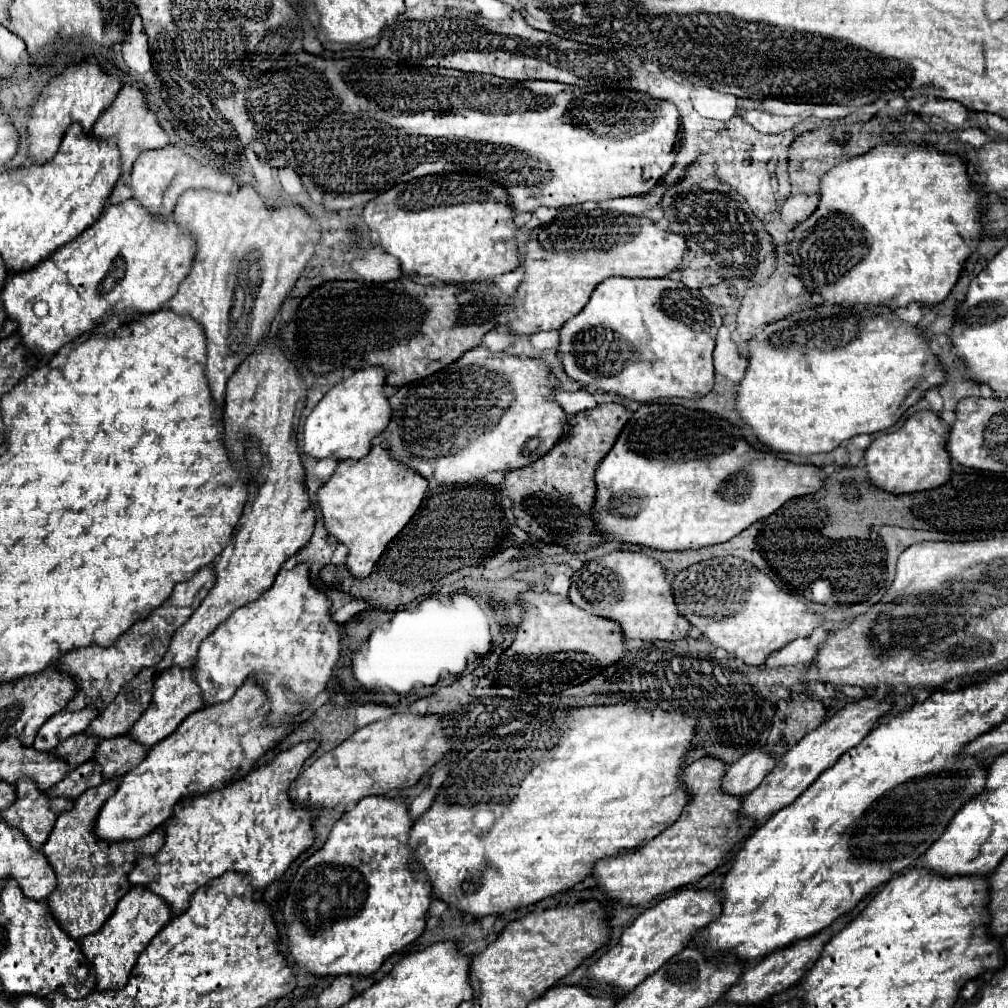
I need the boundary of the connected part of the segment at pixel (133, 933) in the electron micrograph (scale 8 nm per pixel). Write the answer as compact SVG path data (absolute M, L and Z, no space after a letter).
M133 887L117 905L113 915L107 919L103 929L95 935L81 939L81 953L95 967L97 989L99 991L119 991L129 979L129 973L139 957L139 953L149 945L149 941L159 933L165 923L171 921L171 911L167 903L145 887Z

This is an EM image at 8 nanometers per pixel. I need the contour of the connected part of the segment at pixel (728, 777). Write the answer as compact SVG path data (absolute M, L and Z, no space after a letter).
M755 749L727 767L727 773L721 781L721 791L735 797L743 797L751 789L755 789L775 765L777 759L769 757L767 751Z

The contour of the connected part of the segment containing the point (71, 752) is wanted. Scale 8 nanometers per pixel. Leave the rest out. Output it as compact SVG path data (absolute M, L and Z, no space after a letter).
M79 733L79 735L73 735L73 737L65 739L65 741L61 741L57 745L55 753L57 753L57 757L61 757L69 765L69 769L75 769L83 761L93 759L97 743L99 743L97 737L89 737L85 733Z

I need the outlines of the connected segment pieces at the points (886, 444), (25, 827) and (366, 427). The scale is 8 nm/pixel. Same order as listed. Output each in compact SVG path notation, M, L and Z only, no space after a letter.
M917 411L903 423L901 429L893 433L881 433L877 439L873 439L863 455L869 481L881 491L897 495L941 487L951 475L949 453L945 451L947 431L949 427L941 423L937 413Z
M21 779L15 787L15 801L9 809L1 811L1 819L9 827L17 827L29 845L39 851L57 821L57 805L59 801L49 799L45 793L41 793L33 781Z
M365 367L329 389L305 419L303 453L315 459L335 457L339 461L365 457L369 453L371 439L387 427L391 417L391 407L387 403L387 397L383 395L383 387L385 369Z

